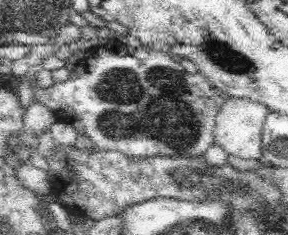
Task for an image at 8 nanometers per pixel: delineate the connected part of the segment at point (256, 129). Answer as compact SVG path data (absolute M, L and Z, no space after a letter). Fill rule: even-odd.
M230 97L223 103L216 115L216 124L213 130L214 143L221 146L227 154L227 163L239 171L261 168L262 127L266 115L271 112L262 105L249 99ZM249 157L253 159L249 160Z

